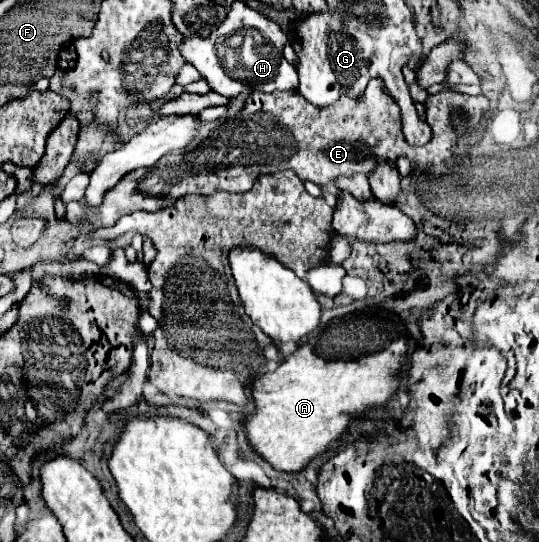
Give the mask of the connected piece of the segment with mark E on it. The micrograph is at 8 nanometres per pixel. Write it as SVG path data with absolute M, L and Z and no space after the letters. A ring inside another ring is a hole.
M374 77L370 81L370 85L364 91L364 99L362 101L352 101L348 97L342 97L340 101L328 105L328 107L314 107L310 105L304 97L300 97L298 91L274 91L274 93L258 93L254 91L248 101L246 107L240 115L236 115L234 119L224 121L210 137L208 143L204 143L202 147L190 151L188 155L164 155L154 167L150 169L136 169L128 175L124 175L116 187L112 187L106 195L102 205L98 207L88 207L82 205L80 201L70 201L66 205L66 219L72 225L80 225L82 219L88 221L94 227L110 227L114 225L122 215L130 215L134 211L142 211L154 209L154 201L158 203L158 207L170 205L174 203L178 197L188 195L188 193L198 193L198 195L212 195L214 191L224 190L229 193L243 193L249 191L253 187L251 177L258 177L262 173L276 173L276 171L284 171L284 169L292 169L296 171L296 175L302 181L314 181L318 185L330 185L334 183L338 177L352 177L356 173L364 173L368 177L368 173L372 173L372 169L376 169L376 165L380 163L380 157L384 157L384 161L392 161L392 165L396 163L398 157L406 155L416 167L420 167L422 171L428 171L434 165L436 155L446 161L454 155L456 147L458 147L458 133L452 127L454 119L460 119L468 125L468 135L474 133L478 129L478 125L482 123L482 119L486 117L486 111L490 107L490 101L486 97L470 97L470 95L462 95L462 93L452 93L452 91L442 91L436 93L432 97L428 97L426 101L426 121L432 127L432 141L424 147L410 147L404 139L402 139L402 131L400 131L400 111L398 105L394 103L394 99L386 93L384 89L384 81L380 81L378 77ZM170 173L178 173L172 179L170 185Z

